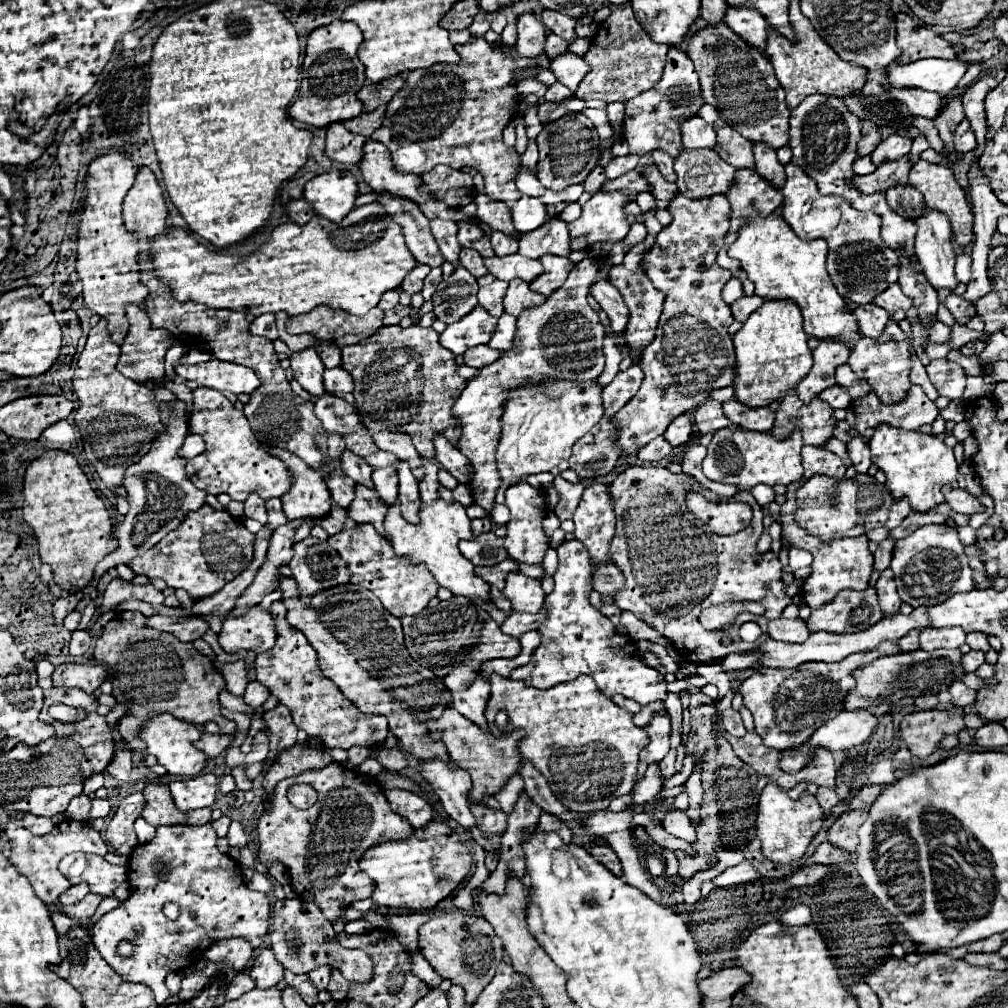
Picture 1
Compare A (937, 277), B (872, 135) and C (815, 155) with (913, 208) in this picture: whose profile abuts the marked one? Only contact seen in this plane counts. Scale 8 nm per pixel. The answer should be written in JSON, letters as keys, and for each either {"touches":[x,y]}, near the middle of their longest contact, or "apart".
{"A":{"touches":[921,216]},"B":"apart","C":{"touches":[896,213]}}

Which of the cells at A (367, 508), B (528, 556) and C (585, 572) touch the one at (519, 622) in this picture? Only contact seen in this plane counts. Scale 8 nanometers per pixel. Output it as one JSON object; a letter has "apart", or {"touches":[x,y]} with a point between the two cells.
{"A":"apart","B":"apart","C":{"touches":[545,618]}}

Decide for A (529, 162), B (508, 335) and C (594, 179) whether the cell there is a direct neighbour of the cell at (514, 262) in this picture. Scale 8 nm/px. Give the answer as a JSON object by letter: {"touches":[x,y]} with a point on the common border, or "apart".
{"A":"apart","B":"apart","C":"apart"}

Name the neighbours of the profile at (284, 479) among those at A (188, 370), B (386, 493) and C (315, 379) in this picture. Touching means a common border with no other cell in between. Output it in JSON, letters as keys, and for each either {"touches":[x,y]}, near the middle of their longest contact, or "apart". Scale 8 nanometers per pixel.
{"A":{"touches":[211,388]},"B":"apart","C":"apart"}

